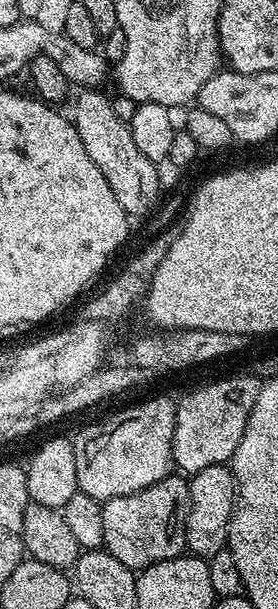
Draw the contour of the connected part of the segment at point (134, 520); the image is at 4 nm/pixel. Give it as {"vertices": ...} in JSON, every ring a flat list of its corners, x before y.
{"vertices":[[177,475,165,476,144,490,112,498,102,504,104,548,128,569,141,570,171,555,170,531,174,528,174,515,180,512,178,499,181,501,184,496,184,480]]}

